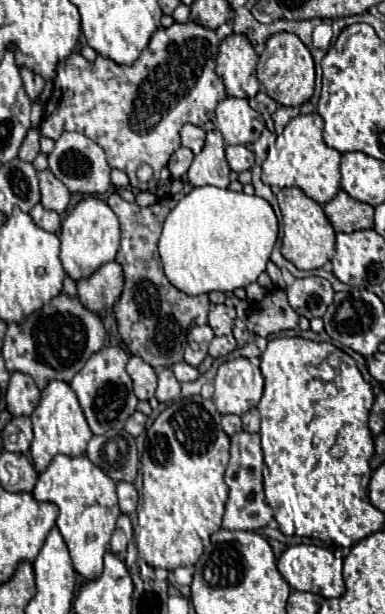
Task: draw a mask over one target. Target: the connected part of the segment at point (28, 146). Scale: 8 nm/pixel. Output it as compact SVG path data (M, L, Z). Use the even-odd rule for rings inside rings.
M31 129L19 149L19 159L27 161L27 163L33 163L33 159L37 157L39 153L39 131L37 129Z

